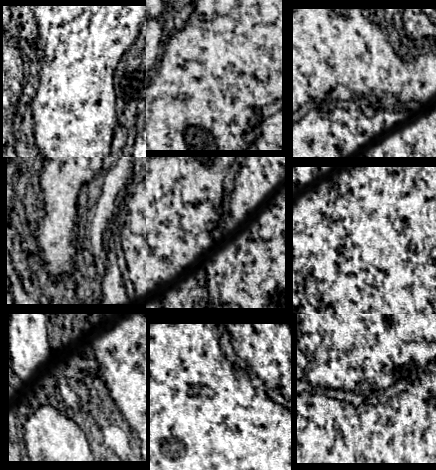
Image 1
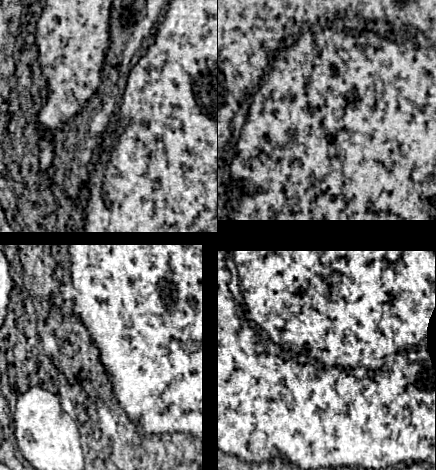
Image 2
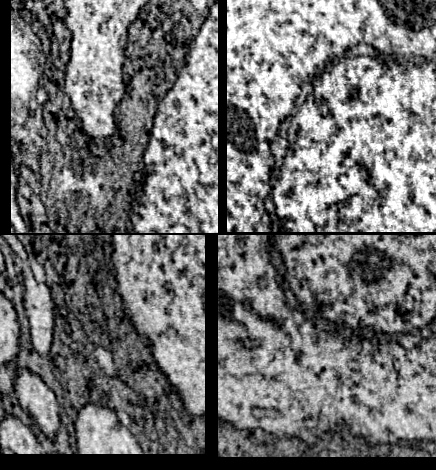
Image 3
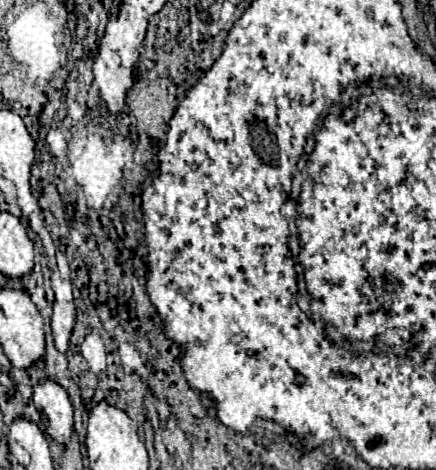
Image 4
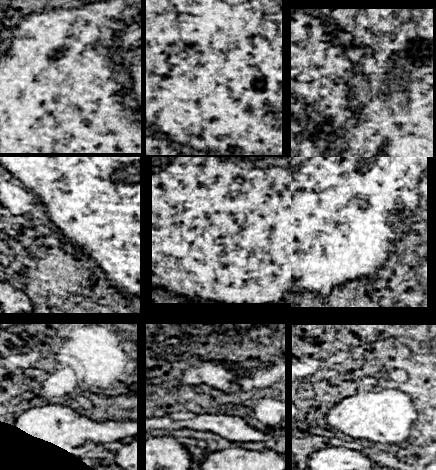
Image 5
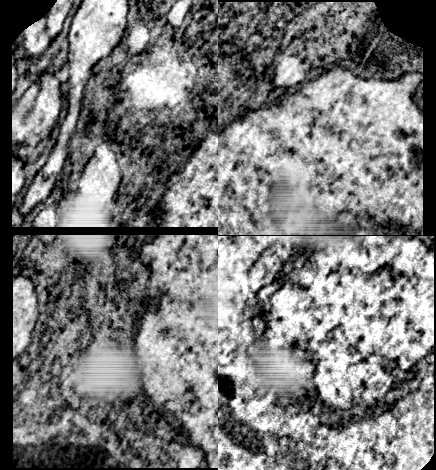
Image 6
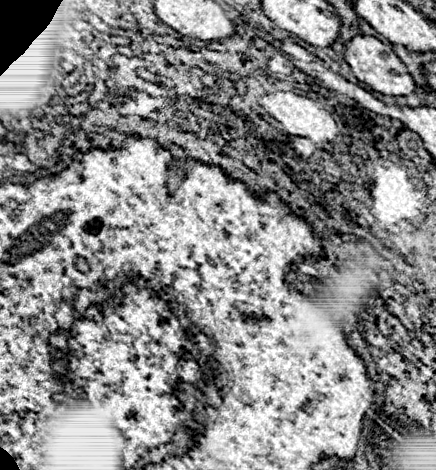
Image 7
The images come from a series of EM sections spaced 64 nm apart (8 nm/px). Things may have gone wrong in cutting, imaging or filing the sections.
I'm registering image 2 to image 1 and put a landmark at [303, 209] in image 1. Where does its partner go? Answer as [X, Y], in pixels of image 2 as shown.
[318, 153]

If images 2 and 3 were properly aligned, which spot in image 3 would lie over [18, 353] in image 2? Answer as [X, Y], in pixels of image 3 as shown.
[69, 374]

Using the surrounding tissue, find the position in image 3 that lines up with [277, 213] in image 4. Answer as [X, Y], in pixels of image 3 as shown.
[267, 207]

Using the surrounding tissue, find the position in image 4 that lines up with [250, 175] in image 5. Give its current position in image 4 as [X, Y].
[288, 255]

